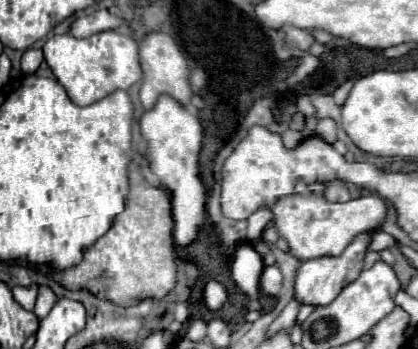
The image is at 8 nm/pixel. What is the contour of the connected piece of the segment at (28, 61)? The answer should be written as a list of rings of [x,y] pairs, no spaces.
[[[26,50],[24,56],[22,56],[22,74],[28,76],[28,74],[34,74],[38,70],[38,66],[42,64],[44,58],[40,58],[40,52],[34,52],[34,50]]]

